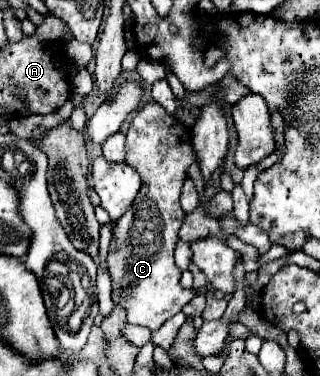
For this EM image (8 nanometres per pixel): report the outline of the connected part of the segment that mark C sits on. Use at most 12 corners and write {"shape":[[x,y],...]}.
{"shape":[[135,112],[125,162],[141,176],[107,264],[127,322],[155,332],[197,296],[173,262],[191,130]]}

